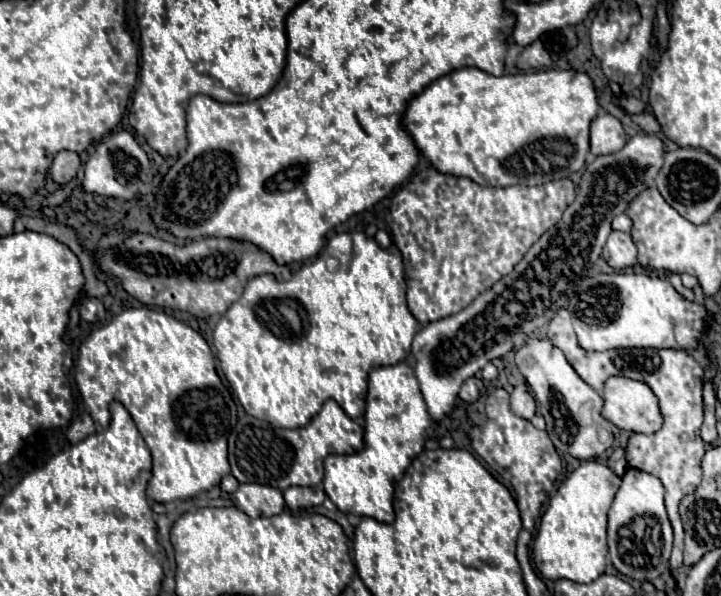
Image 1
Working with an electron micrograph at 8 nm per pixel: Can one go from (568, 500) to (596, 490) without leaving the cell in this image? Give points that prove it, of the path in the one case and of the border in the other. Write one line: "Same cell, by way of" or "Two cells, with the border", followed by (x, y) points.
Same cell, by way of (582, 499)

